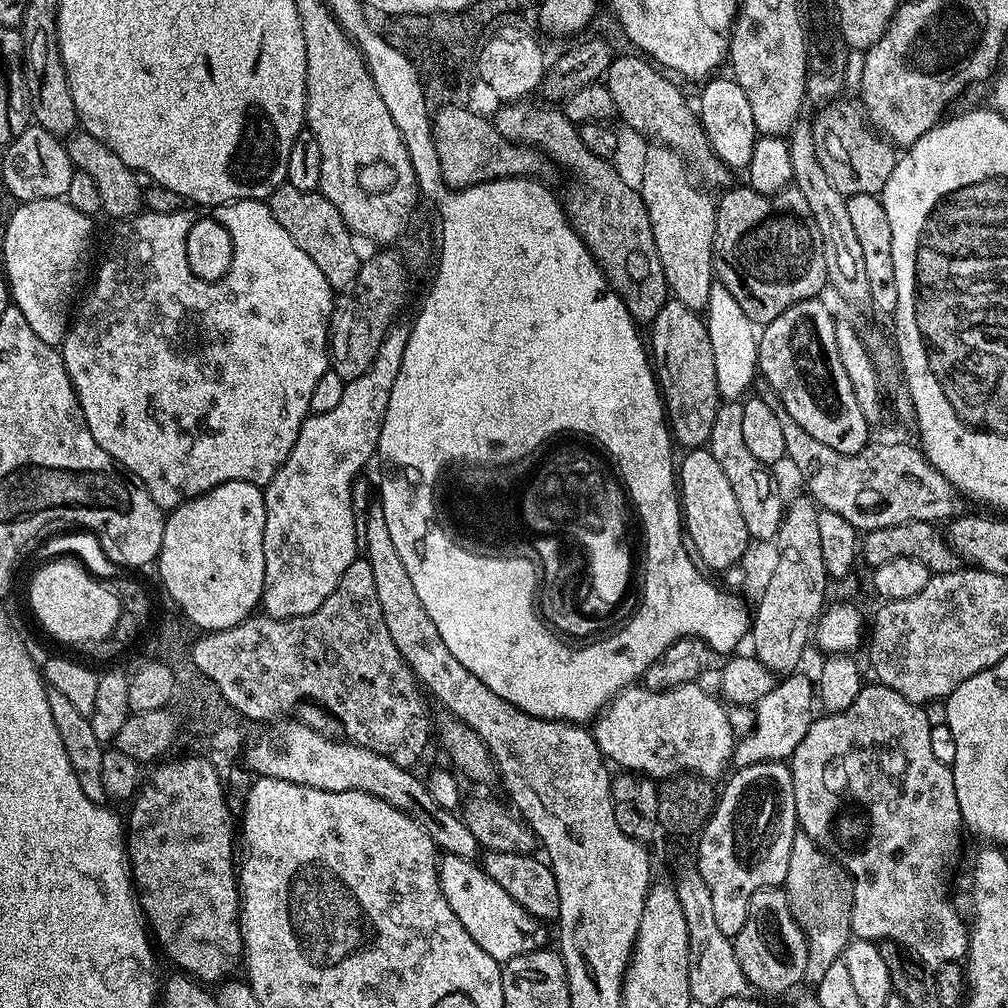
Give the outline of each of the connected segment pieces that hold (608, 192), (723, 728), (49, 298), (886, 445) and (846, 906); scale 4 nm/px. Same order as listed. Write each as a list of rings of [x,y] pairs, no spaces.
[[[521,98],[507,106],[500,106],[496,116],[491,117],[492,125],[498,130],[498,134],[502,134],[502,138],[510,138],[515,144],[528,144],[531,148],[537,148],[539,152],[545,152],[557,169],[564,171],[565,168],[576,179],[569,186],[568,193],[562,196],[564,211],[568,213],[568,223],[584,239],[585,246],[591,250],[596,264],[604,271],[609,286],[622,298],[632,319],[640,326],[651,325],[658,310],[662,310],[662,306],[668,303],[670,293],[654,246],[654,230],[650,226],[644,200],[640,197],[639,191],[626,186],[611,159],[595,156],[593,152],[586,150],[586,142],[582,142],[579,127],[573,124],[570,118],[566,118],[563,110],[547,103],[544,103],[545,105],[528,103],[532,102]]]
[[[693,682],[673,688],[629,686],[619,692],[594,720],[600,753],[613,765],[621,764],[624,767],[621,769],[653,778],[667,778],[673,774],[723,777],[724,767],[729,767],[732,749],[738,740],[732,737],[729,709],[698,685]]]
[[[67,199],[58,200],[29,200],[15,205],[12,217],[4,228],[4,272],[8,282],[11,303],[30,322],[30,330],[42,338],[42,342],[59,346],[64,343],[68,332],[70,317],[74,312],[72,299],[84,279],[90,276],[88,259],[92,256],[92,220],[87,212],[78,210],[68,203]]]
[[[770,390],[763,393],[763,398],[781,423],[786,443],[785,455],[804,480],[807,493],[820,508],[840,514],[857,531],[881,529],[882,526],[914,520],[935,523],[965,515],[968,502],[963,493],[957,491],[925,458],[917,445],[873,441],[854,455],[842,454],[807,434]]]
[[[798,834],[792,840],[790,862],[782,887],[788,894],[788,901],[796,916],[796,921],[804,929],[808,939],[808,957],[806,958],[804,980],[814,986],[818,982],[822,982],[827,968],[843,957],[844,947],[848,945],[852,936],[852,878],[825,849],[819,848],[810,837]]]

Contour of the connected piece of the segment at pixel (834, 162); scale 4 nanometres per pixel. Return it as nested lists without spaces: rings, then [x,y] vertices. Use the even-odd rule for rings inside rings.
[[[837,98],[825,103],[821,107],[824,109],[816,117],[811,117],[810,123],[818,162],[822,162],[822,170],[826,170],[830,182],[838,186],[842,195],[847,197],[854,194],[879,196],[886,186],[886,178],[890,178],[896,165],[897,149],[891,140],[877,133],[855,103],[852,105],[850,101],[844,99]]]

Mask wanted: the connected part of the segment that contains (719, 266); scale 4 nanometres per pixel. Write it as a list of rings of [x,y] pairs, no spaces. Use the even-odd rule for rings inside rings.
[[[789,186],[774,193],[773,196],[758,194],[753,188],[729,187],[721,200],[716,204],[716,229],[712,243],[712,271],[715,279],[734,294],[738,306],[746,313],[753,324],[769,324],[778,314],[803,300],[814,300],[821,295],[820,291],[828,284],[828,271],[824,257],[824,243],[818,234],[814,214],[802,190]]]

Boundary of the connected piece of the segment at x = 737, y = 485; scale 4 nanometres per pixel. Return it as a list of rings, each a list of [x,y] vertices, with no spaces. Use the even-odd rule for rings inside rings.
[[[729,400],[721,403],[714,414],[714,430],[710,430],[710,438],[706,445],[709,452],[714,454],[714,462],[722,466],[726,478],[730,478],[730,486],[734,486],[734,498],[738,498],[738,510],[742,510],[742,522],[746,522],[746,530],[753,541],[768,540],[775,541],[776,532],[780,528],[780,520],[784,517],[785,501],[780,501],[776,493],[776,484],[772,481],[773,469],[767,464],[758,462],[750,449],[746,447],[746,441],[742,438],[742,403],[740,400]]]

